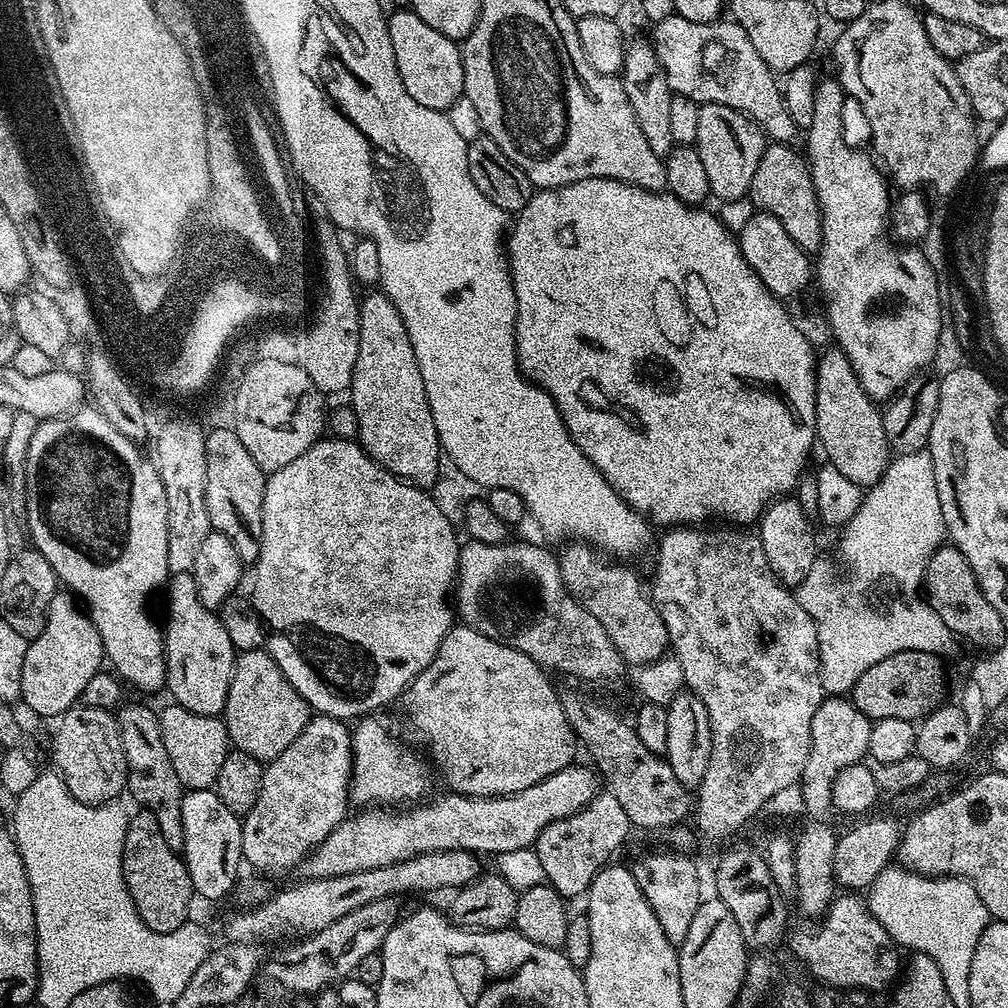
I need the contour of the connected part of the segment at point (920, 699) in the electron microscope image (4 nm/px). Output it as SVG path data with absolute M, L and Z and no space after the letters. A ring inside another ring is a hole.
M906 650L890 654L890 658L882 658L882 662L874 662L874 666L870 666L870 670L866 670L866 674L862 674L862 678L858 678L858 682L852 687L850 693L852 705L862 710L862 714L866 714L866 718L873 722L882 718L902 718L913 722L923 720L935 708L940 707L945 699L944 668L940 665L940 660L941 657L935 652Z

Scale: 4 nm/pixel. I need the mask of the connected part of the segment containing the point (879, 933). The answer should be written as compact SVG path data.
M837 895L828 911L809 923L812 924L809 928L800 928L797 932L795 929L790 936L792 952L806 967L812 968L821 985L866 992L891 989L897 983L896 975L902 972L898 945L886 934L882 922L870 914L867 903L856 896L859 895Z

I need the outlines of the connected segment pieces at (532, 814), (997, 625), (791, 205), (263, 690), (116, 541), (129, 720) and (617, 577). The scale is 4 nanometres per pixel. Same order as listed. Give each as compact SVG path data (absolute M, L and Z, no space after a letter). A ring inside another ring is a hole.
M576 767L558 770L550 774L550 778L534 786L526 786L526 790L518 790L513 796L447 794L433 804L420 802L400 811L385 810L380 806L360 810L357 816L352 814L344 819L317 848L304 857L303 875L317 880L327 876L354 874L358 870L394 866L427 852L466 850L477 854L495 854L531 848L538 834L542 834L550 822L558 822L558 818L566 818L582 810L596 797L597 773L591 767Z
M941 546L930 558L924 571L923 591L928 604L942 618L942 622L951 630L953 637L969 640L986 650L995 650L1006 637L1006 621L986 602L982 590L976 581L970 562L955 546Z
M775 142L769 143L765 147L762 162L758 162L758 170L754 170L754 182L750 182L748 196L751 197L759 211L768 212L774 218L778 218L778 222L782 222L786 234L790 234L790 238L794 238L794 242L798 242L798 246L803 248L805 252L812 254L819 249L822 242L822 218L812 181L812 171L808 168L807 159L801 153L799 156L794 149L792 144L777 144Z
M250 650L236 657L222 719L235 751L267 762L278 758L278 754L302 734L310 719L310 709L267 650Z
M81 406L66 416L55 416L52 420L41 420L37 423L34 434L30 438L28 457L24 459L24 494L22 506L28 512L26 529L32 535L31 543L50 562L56 571L59 583L67 586L82 601L88 616L94 622L98 634L102 638L102 646L107 663L114 669L121 681L133 684L144 692L156 692L166 684L166 665L164 663L164 638L159 623L152 621L148 613L148 595L156 587L169 579L168 559L166 558L166 538L168 537L168 515L166 514L166 490L162 486L162 478L158 474L155 463L140 453L141 445L132 441L114 428L95 406Z
M128 702L115 713L115 717L128 767L127 791L129 793L132 791L133 798L140 803L137 805L143 811L154 814L154 819L162 830L162 838L166 838L170 850L183 853L182 798L186 790L178 782L174 766L170 766L170 754L166 754L166 742L162 742L157 709Z
M587 542L569 544L572 545L564 553L561 551L558 556L560 573L569 594L586 610L590 610L590 614L594 614L594 618L598 618L598 622L602 622L602 630L606 630L606 638L610 638L610 642L614 642L625 665L643 666L659 660L670 648L666 622L662 622L655 604L646 595L645 589L644 592L640 589L640 580L628 569L629 565L609 558L599 547Z

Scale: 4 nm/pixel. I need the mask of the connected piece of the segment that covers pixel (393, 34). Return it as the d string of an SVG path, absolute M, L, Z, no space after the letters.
M411 10L391 13L388 16L388 29L390 30L390 42L394 46L394 62L398 62L398 74L402 74L402 86L406 86L406 94L418 102L418 106L430 106L430 110L438 110L447 113L454 102L458 102L464 95L464 57L459 43L446 34L438 34L434 26L426 26L422 18Z

